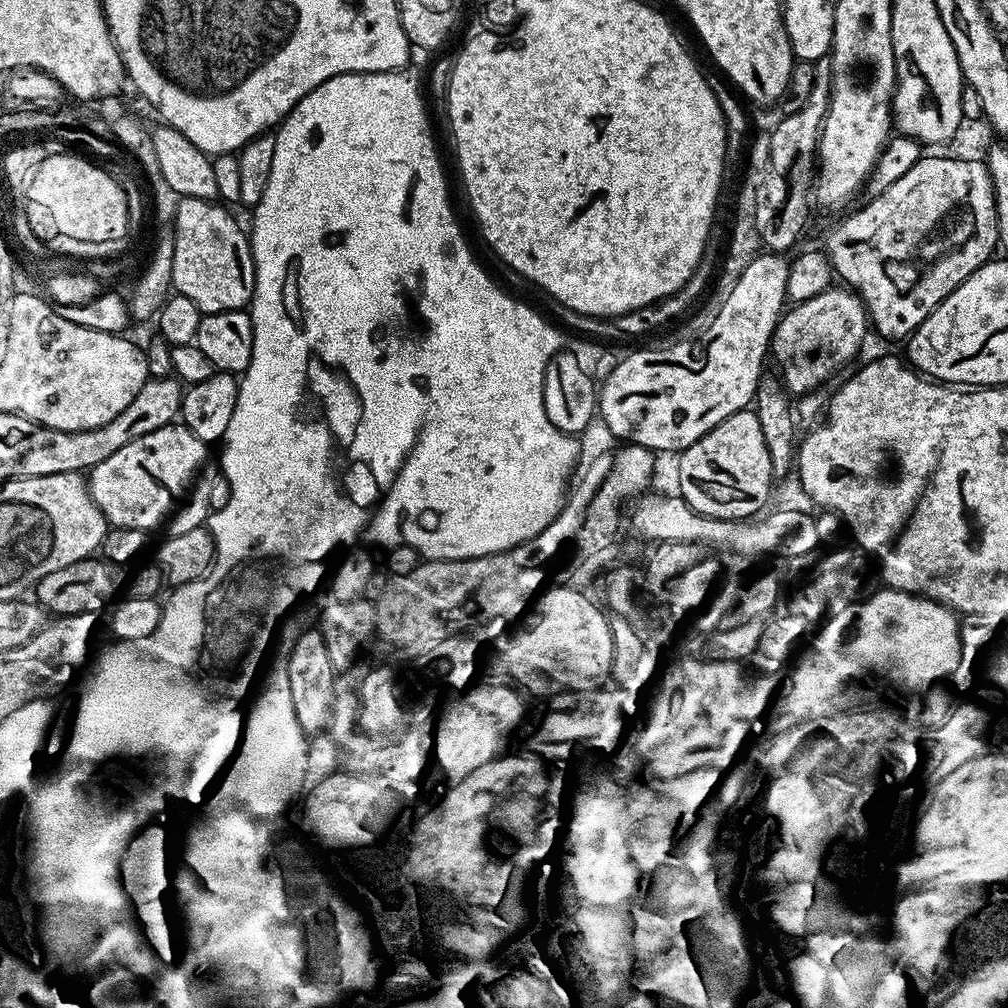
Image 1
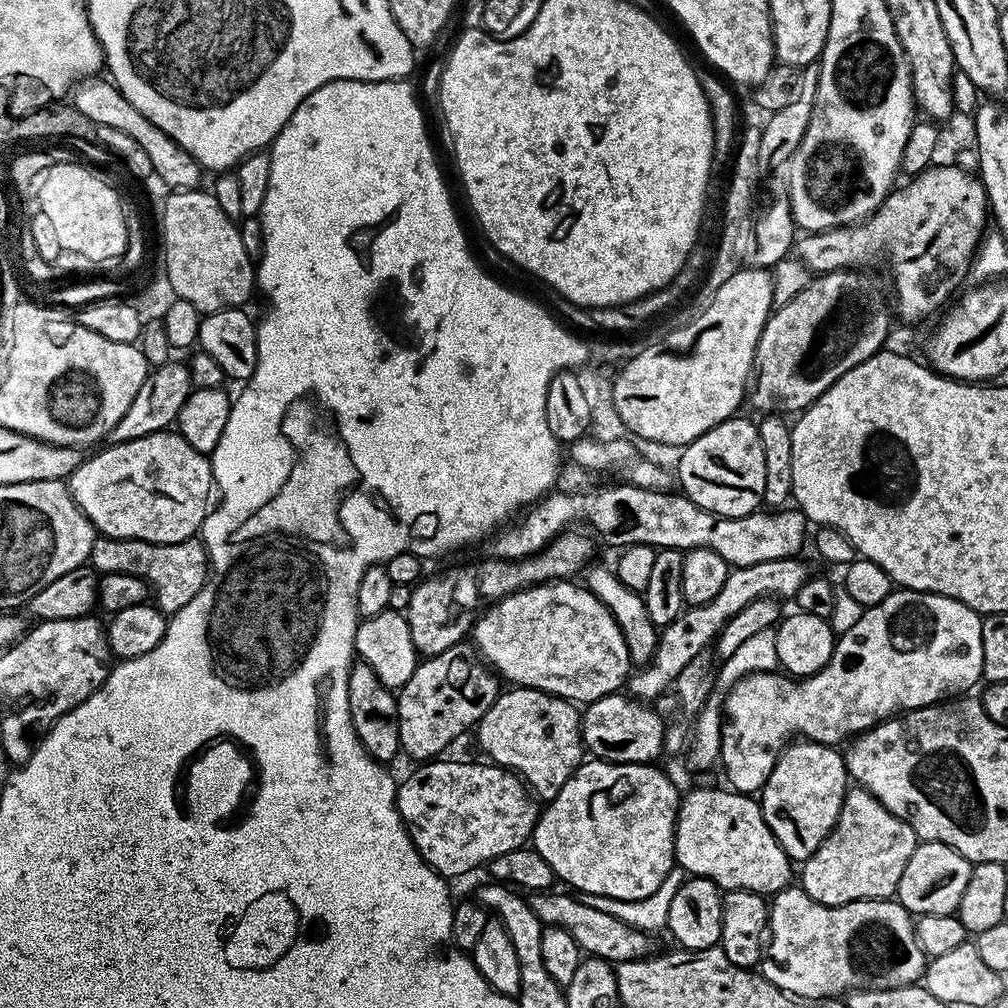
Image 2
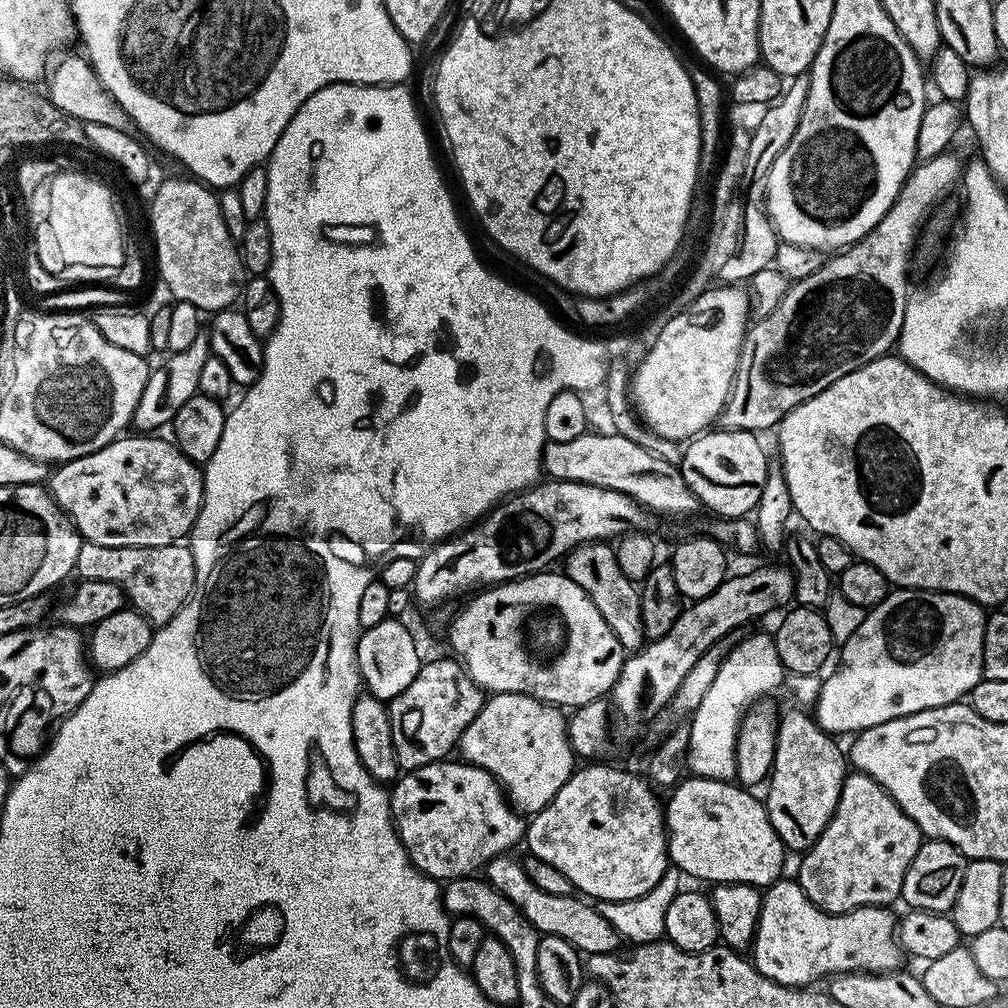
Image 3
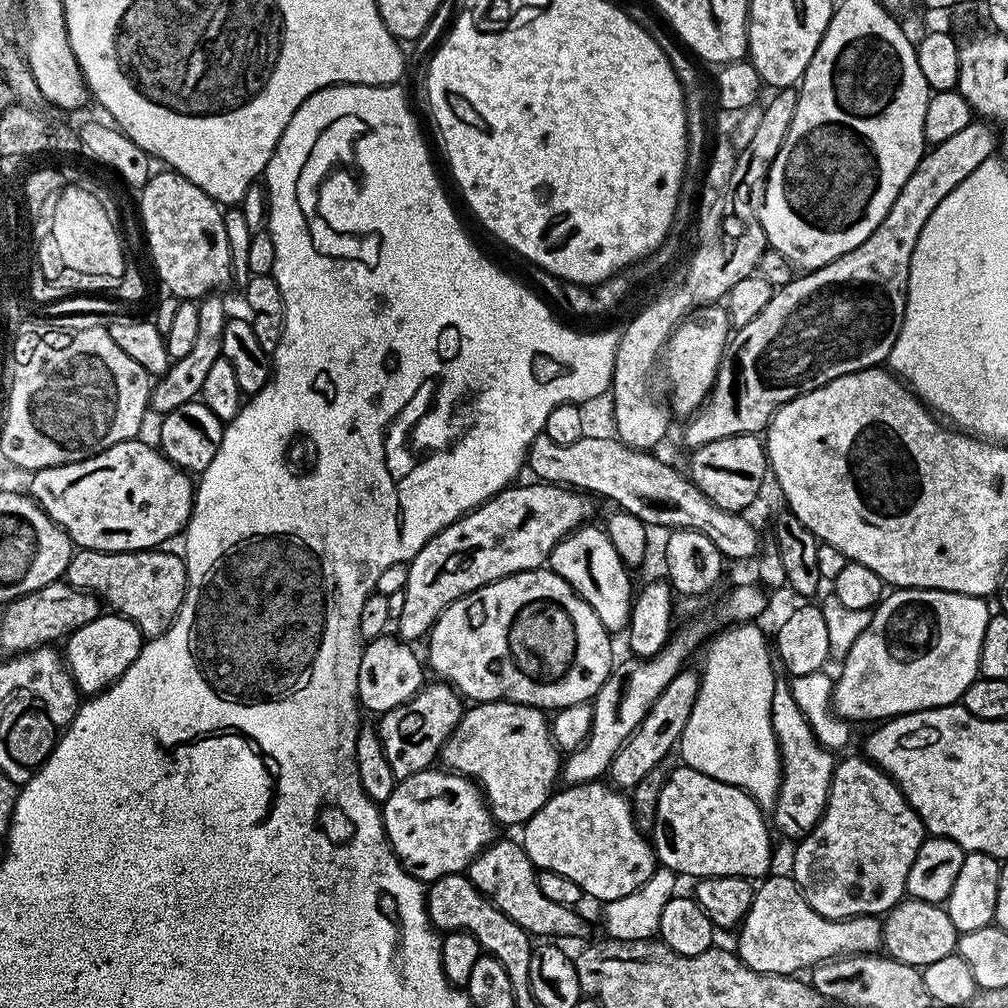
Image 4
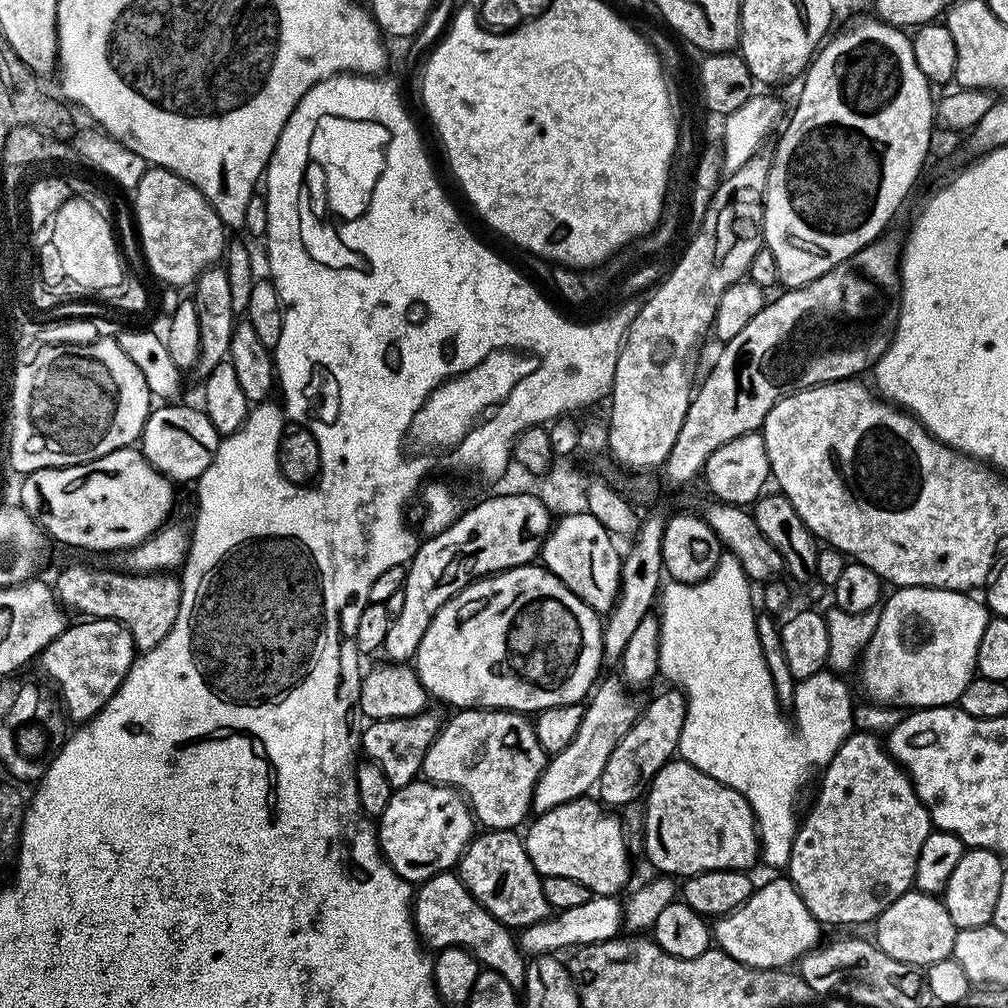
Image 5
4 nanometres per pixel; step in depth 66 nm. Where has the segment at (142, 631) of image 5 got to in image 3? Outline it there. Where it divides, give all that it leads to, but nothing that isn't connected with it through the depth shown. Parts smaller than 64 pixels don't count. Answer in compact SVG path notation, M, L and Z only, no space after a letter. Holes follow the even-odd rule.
M84 542L74 572L80 580L114 582L124 591L127 603L153 626L170 623L196 585L194 554L184 542L166 546L98 546Z

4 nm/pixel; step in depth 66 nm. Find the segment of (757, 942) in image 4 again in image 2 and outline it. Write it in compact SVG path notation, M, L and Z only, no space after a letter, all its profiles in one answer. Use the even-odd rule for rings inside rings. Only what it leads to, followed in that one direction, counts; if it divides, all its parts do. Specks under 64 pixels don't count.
M789 886L783 888L781 892L777 892L771 897L770 911L768 914L768 931L770 933L770 939L766 949L766 955L758 965L760 975L765 976L771 984L778 986L782 991L791 992L792 995L806 1000L836 998L841 994L847 993L849 990L855 990L857 988L897 988L898 986L915 984L924 975L926 957L924 955L924 948L920 945L916 937L913 913L907 912L900 905L899 900L895 898L886 900L855 900L854 902L846 902L842 906L826 906L825 904L814 902L814 898L810 898L810 894L806 894L803 888Z

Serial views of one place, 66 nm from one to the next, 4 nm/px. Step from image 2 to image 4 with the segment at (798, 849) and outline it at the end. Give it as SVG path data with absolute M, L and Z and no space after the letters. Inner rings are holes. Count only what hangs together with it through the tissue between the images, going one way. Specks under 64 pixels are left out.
M784 674L777 675L774 686L774 698L770 702L772 729L776 743L780 746L780 789L776 795L774 813L776 824L788 836L803 838L822 818L824 807L828 804L830 782L834 767L833 753L820 743L814 734L806 714L798 706L792 693L792 684Z

